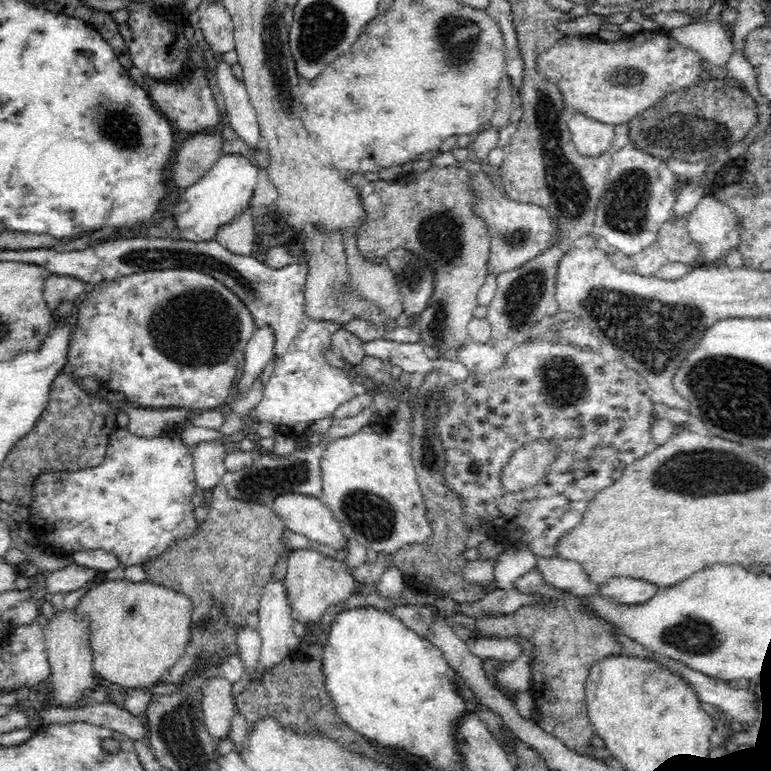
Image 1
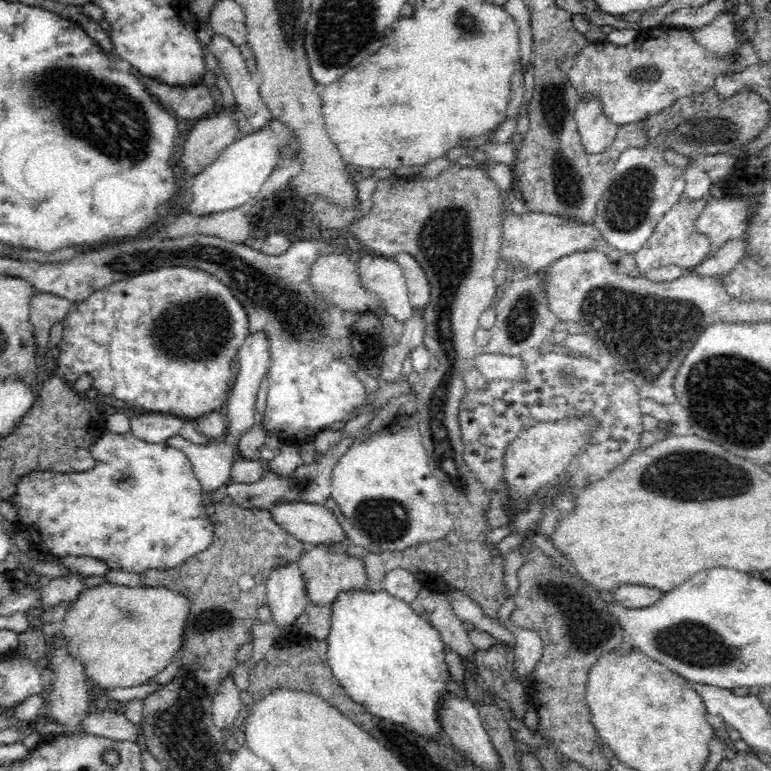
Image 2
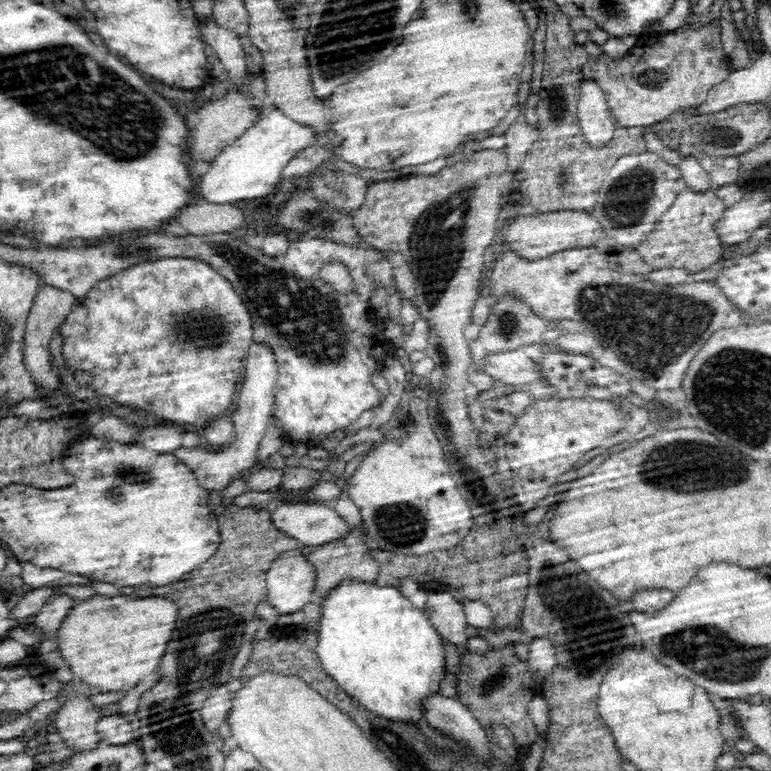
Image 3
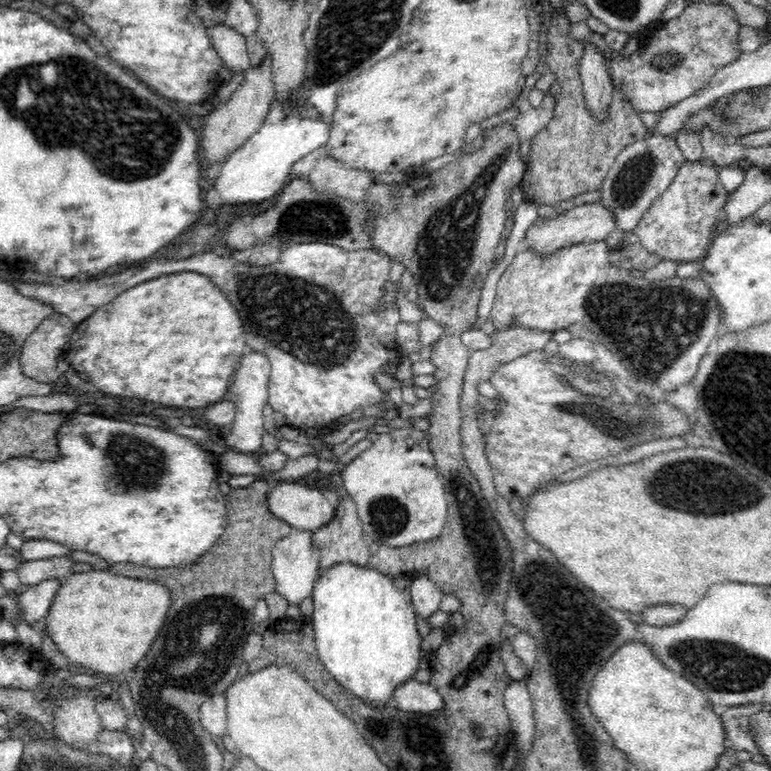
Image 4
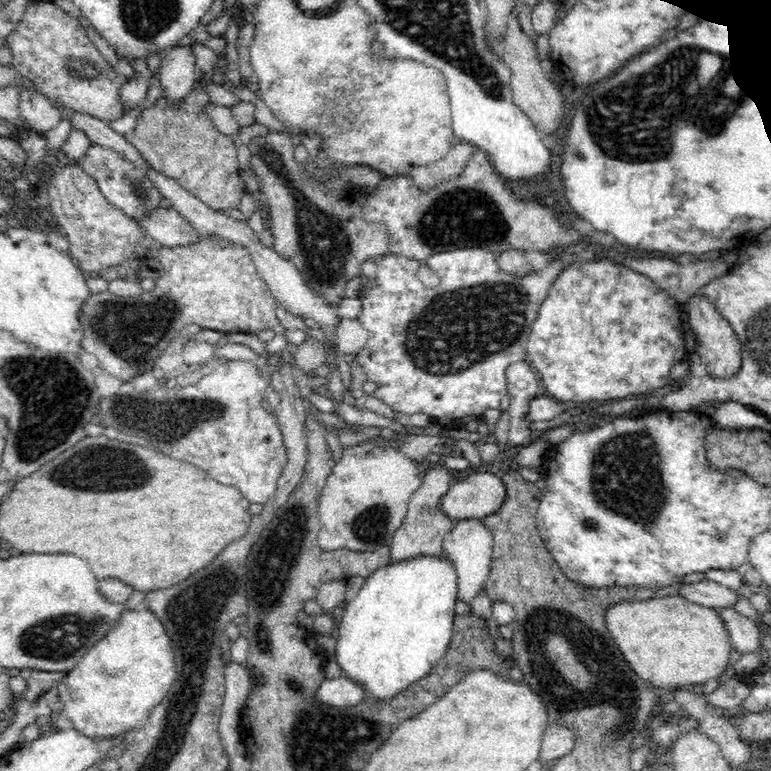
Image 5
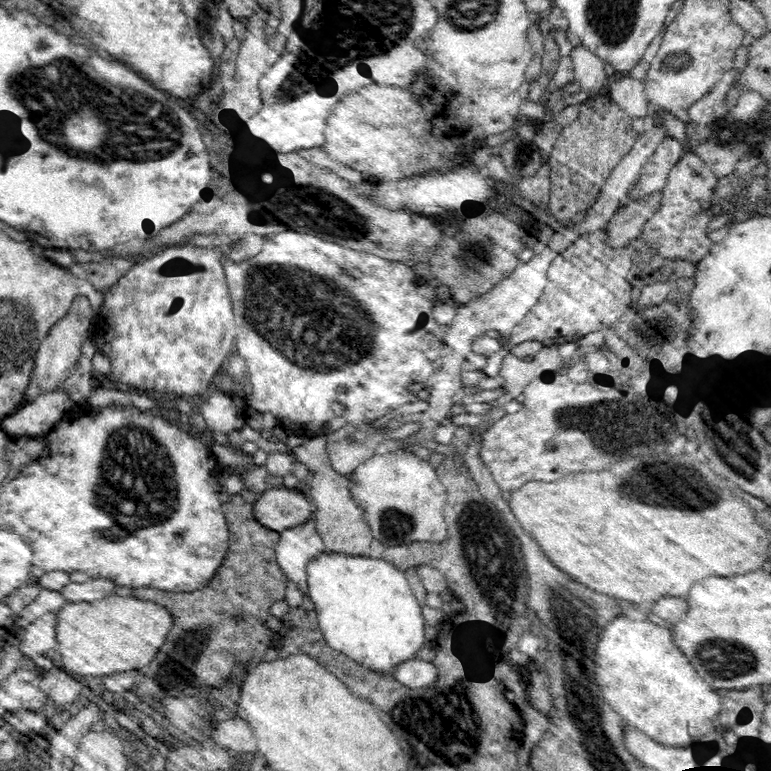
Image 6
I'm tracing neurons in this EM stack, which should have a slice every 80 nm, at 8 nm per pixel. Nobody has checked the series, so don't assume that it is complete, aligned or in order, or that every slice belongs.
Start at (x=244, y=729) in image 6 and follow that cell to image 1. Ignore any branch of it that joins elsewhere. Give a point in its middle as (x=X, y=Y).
(x=217, y=708)

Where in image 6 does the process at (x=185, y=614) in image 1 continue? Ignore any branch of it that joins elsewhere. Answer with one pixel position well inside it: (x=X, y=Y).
(x=98, y=638)

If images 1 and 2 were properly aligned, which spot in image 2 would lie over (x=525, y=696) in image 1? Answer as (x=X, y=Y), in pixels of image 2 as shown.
(x=522, y=695)

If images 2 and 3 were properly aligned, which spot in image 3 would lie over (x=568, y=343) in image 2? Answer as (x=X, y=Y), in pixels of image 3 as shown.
(x=563, y=338)

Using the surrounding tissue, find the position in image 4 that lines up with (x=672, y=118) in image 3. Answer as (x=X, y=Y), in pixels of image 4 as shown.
(x=675, y=103)

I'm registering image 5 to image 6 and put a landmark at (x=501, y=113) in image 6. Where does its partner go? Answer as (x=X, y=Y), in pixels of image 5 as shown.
(x=286, y=101)

